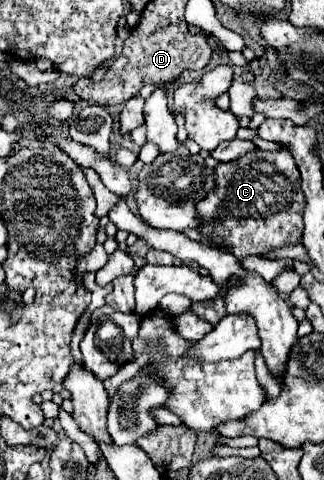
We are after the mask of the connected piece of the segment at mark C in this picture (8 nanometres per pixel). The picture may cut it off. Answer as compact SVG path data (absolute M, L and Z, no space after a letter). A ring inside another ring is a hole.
M257 150L253 152L253 156L241 156L241 160L235 160L233 164L219 164L215 168L215 176L217 176L217 188L213 190L213 196L207 196L205 200L201 200L201 204L197 204L197 210L201 212L199 232L203 236L211 238L217 244L229 246L237 258L249 254L257 256L269 248L293 246L301 240L305 196L301 192L301 178L297 172L297 164L287 150L283 152Z

